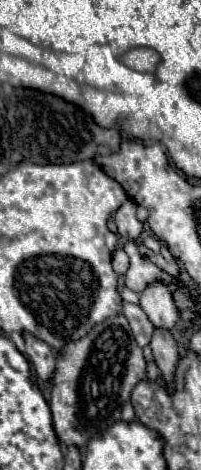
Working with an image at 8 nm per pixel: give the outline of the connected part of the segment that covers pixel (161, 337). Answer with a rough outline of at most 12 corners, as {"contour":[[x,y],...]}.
{"contour":[[154,329],[150,349],[170,389],[178,347],[168,329]]}

